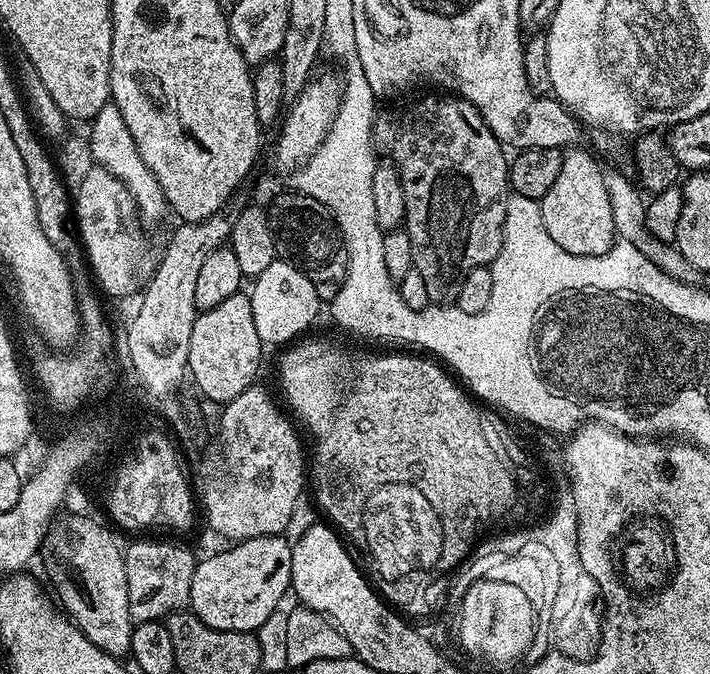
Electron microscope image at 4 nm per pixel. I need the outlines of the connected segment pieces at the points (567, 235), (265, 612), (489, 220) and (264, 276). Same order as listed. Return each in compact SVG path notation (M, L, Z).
M584 146L569 147L564 152L558 179L539 200L542 222L546 222L550 238L554 238L562 250L575 256L601 256L618 239L614 213L610 210L610 194L606 194L605 169L600 169L599 162L595 160L597 157L589 152Z
M277 534L275 536L259 536L258 538L250 538L249 540L242 540L228 546L225 552L216 552L213 556L208 556L197 563L194 570L194 578L190 582L190 598L188 599L190 610L202 622L206 622L206 626L210 626L214 630L234 630L235 632L250 632L255 633L256 628L260 628L272 615L276 612L276 607L284 600L284 595L289 595L292 586L292 544L289 541L284 541L283 535Z
M444 94L441 100L424 100L421 104L416 104L413 108L408 108L404 113L381 111L376 117L372 127L372 143L377 153L384 152L389 161L396 165L398 174L402 178L402 190L406 194L406 214L404 215L403 227L406 229L412 247L412 267L415 272L422 274L422 282L426 282L426 294L429 301L436 306L455 305L458 294L462 290L462 282L466 282L466 274L475 268L483 268L491 265L493 260L498 258L500 247L504 241L504 219L506 218L506 202L510 195L510 185L508 182L509 157L504 157L506 153L505 145L500 143L486 126L480 111L476 109L468 100L462 100L455 94Z
M277 258L270 262L270 266L254 278L253 284L256 285L250 289L250 295L254 310L254 326L258 329L261 345L284 343L287 345L303 337L307 333L304 331L315 322L316 315L322 308L322 302L310 278L306 278L306 274L302 274L293 264L288 264L285 260Z

